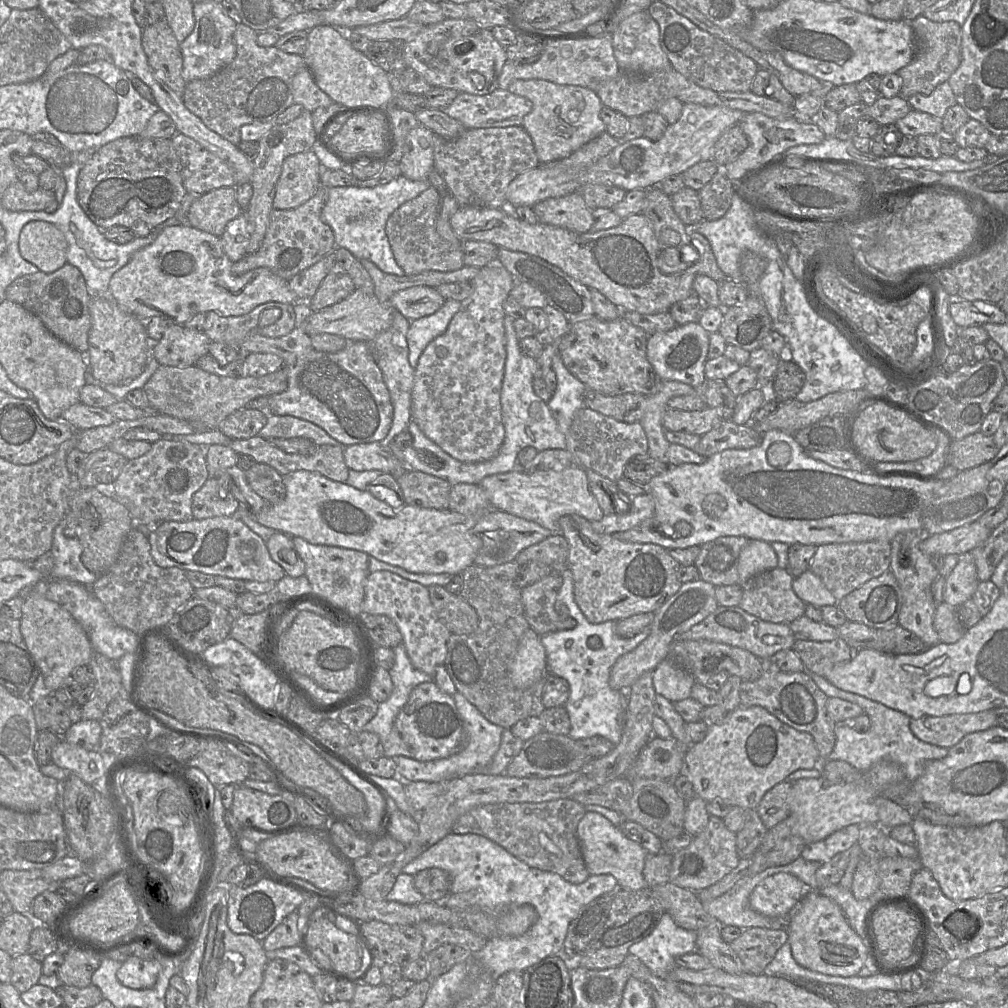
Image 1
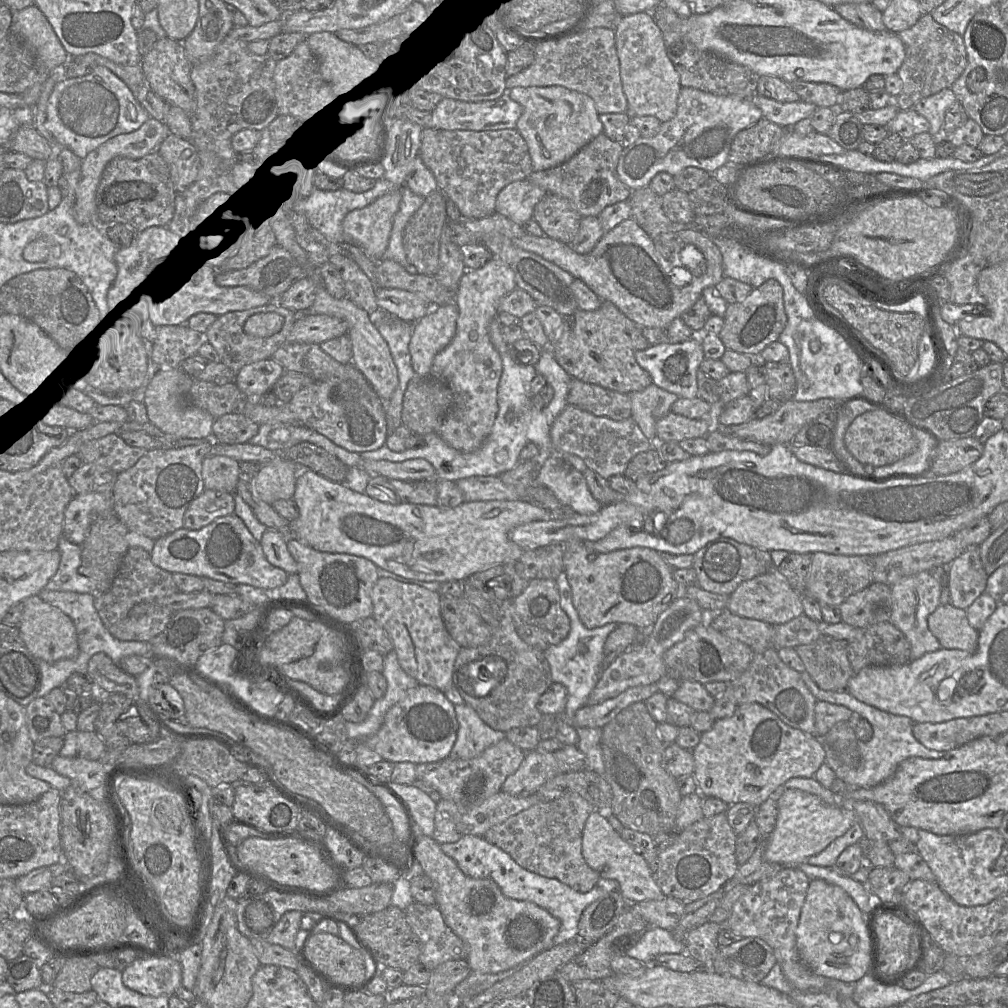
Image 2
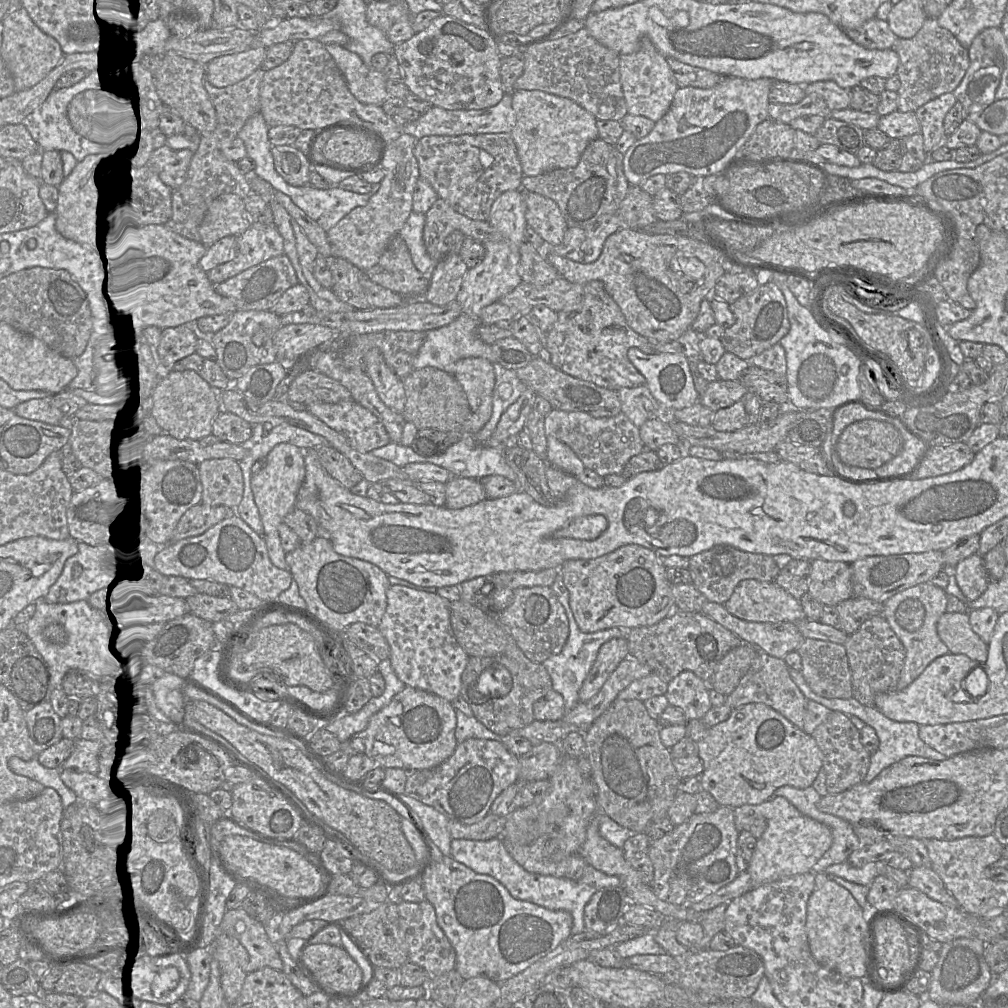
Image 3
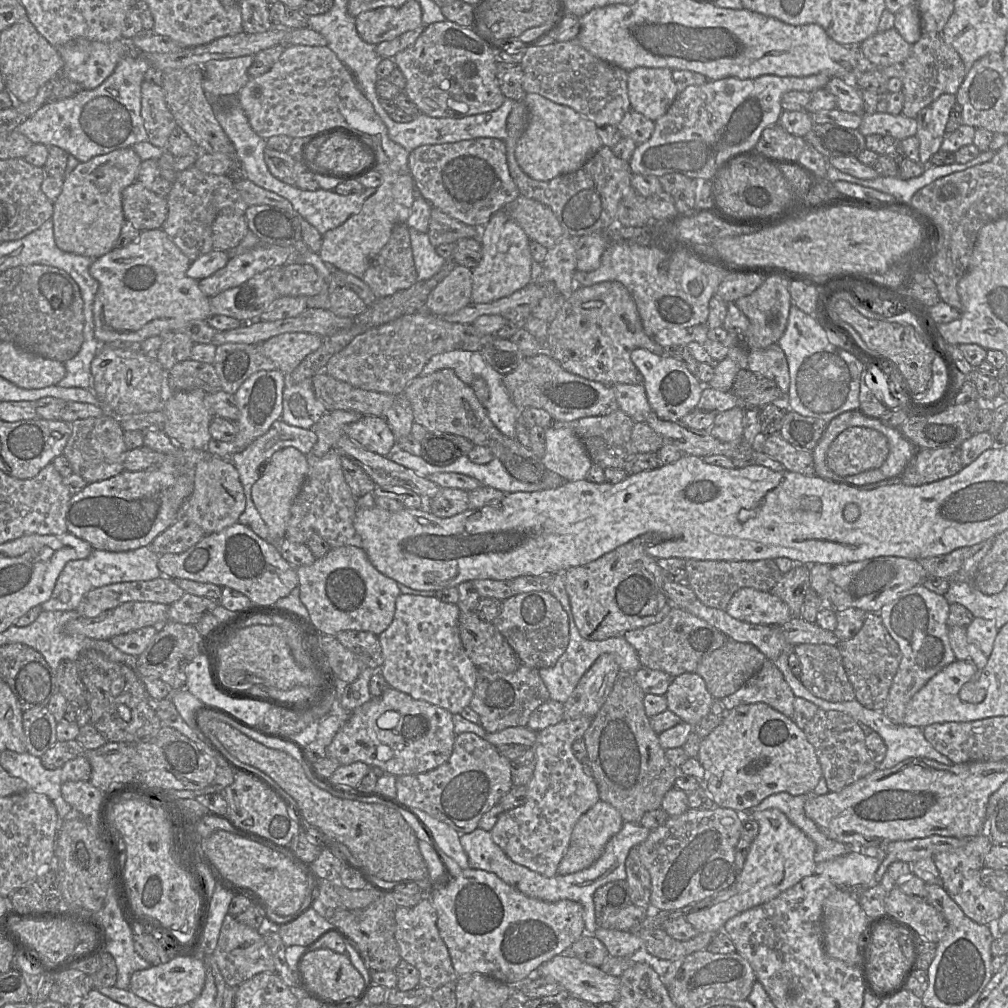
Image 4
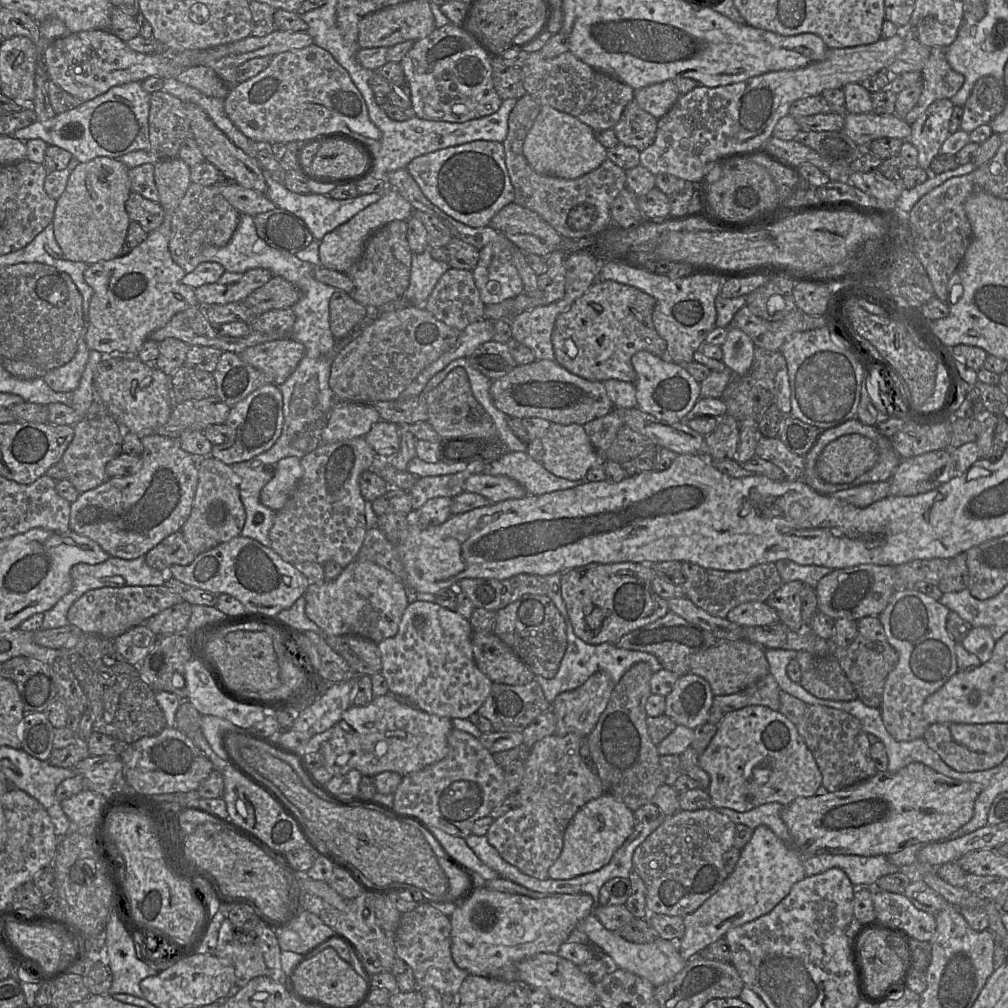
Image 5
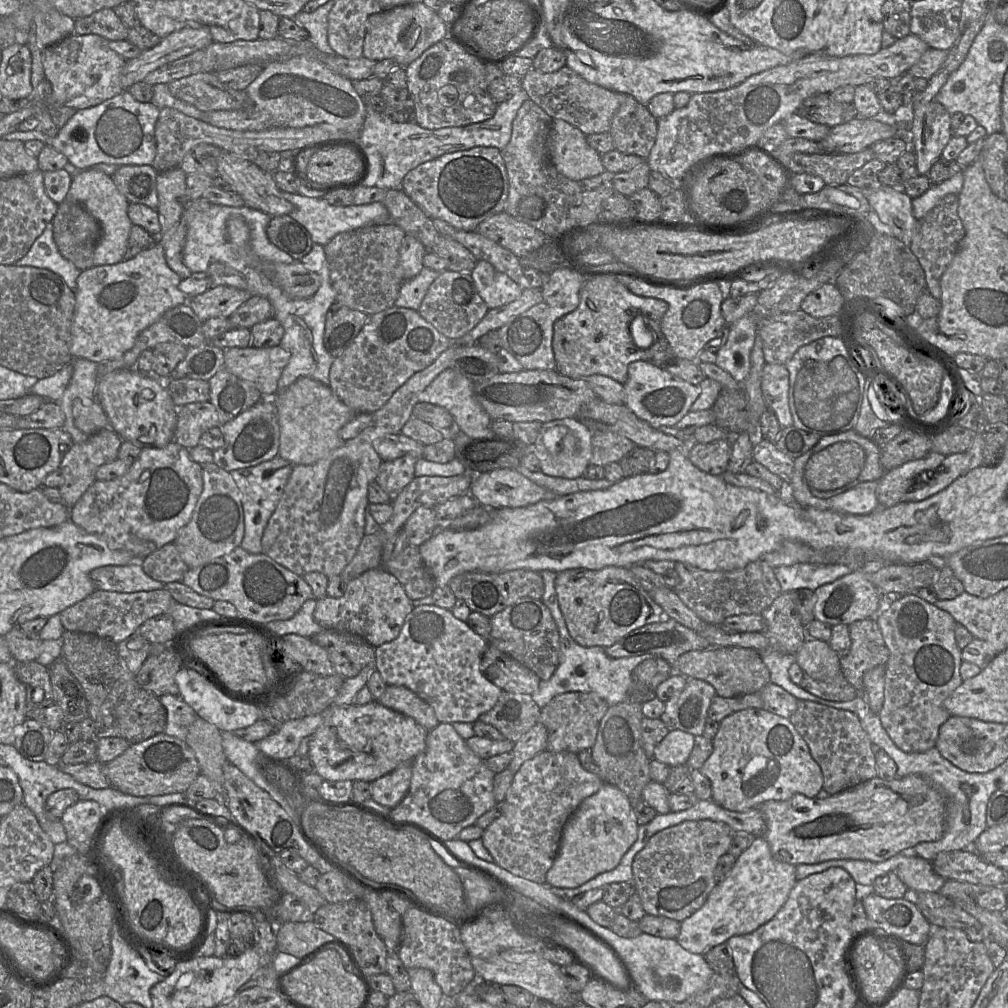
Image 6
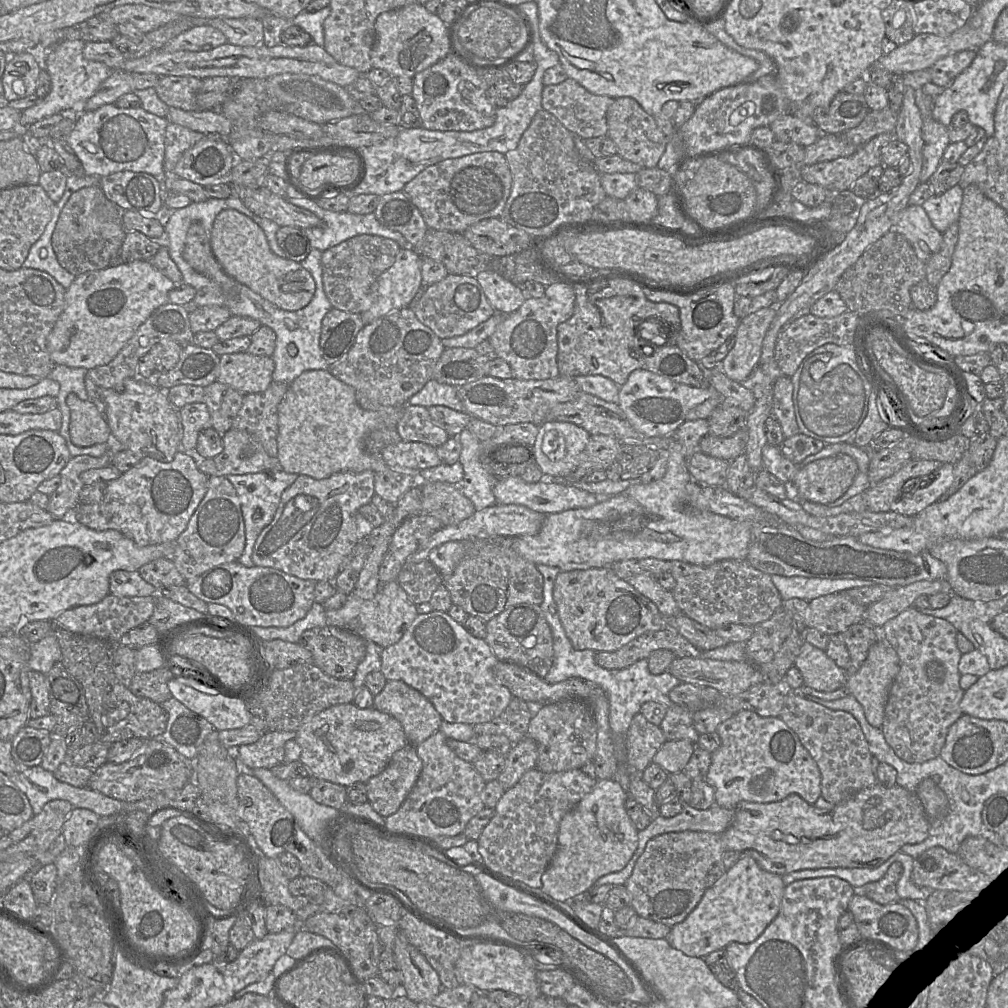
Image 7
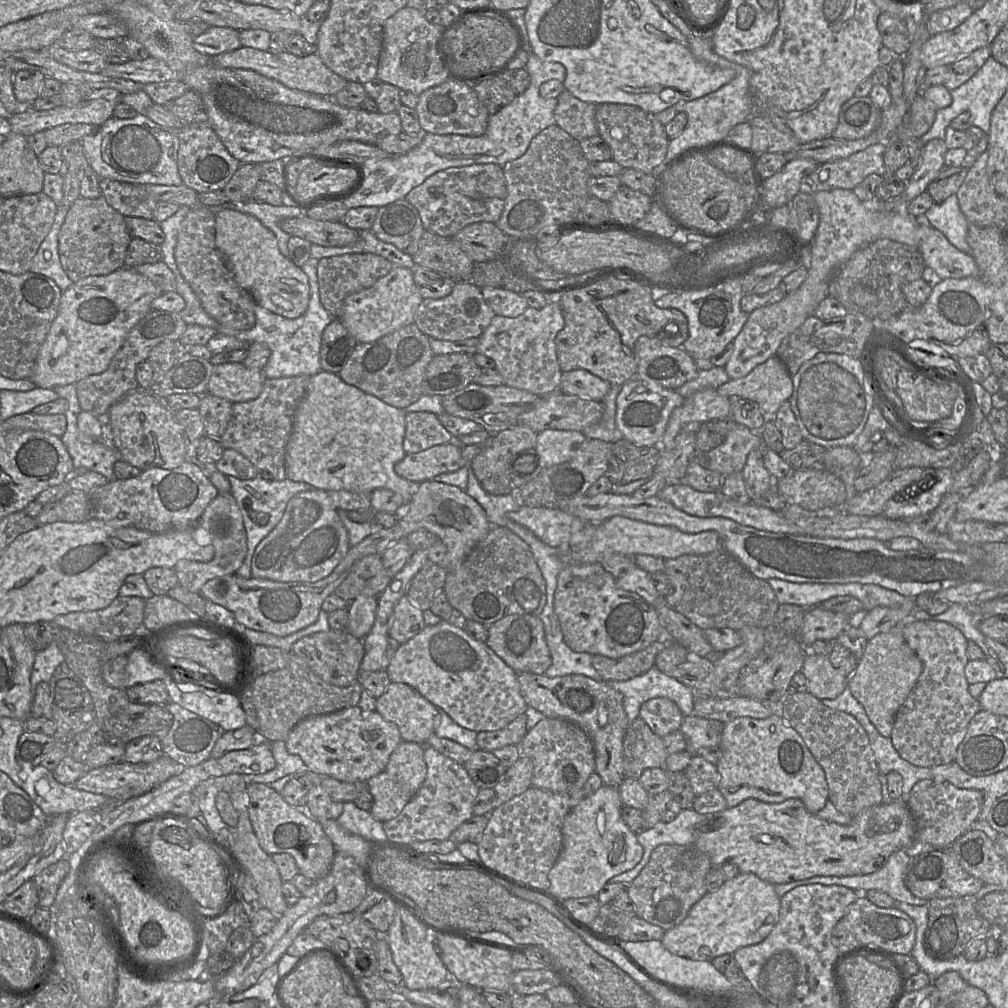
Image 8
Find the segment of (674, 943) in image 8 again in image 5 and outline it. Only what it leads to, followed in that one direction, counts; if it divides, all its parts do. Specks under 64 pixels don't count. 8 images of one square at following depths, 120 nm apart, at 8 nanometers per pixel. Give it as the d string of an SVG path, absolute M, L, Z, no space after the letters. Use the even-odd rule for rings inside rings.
M758 826L741 851L733 872L720 888L696 911L683 918L685 934L677 942L680 955L688 961L706 946L724 937L735 927L751 922L772 911L806 875L803 858L768 827Z

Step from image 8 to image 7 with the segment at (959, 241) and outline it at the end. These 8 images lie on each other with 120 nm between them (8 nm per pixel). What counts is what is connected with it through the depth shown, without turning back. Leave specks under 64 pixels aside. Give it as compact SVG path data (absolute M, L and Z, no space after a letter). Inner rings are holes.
M957 184L941 195L932 195L922 208L932 225L940 232L945 232L950 225L958 222L963 199L963 189Z

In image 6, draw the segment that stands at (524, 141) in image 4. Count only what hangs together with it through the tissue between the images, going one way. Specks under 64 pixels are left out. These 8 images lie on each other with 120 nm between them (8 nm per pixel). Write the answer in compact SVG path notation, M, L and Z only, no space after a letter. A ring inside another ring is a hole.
M554 119L548 136L548 154L556 169L572 180L582 180L605 171L602 155L587 142L578 128Z

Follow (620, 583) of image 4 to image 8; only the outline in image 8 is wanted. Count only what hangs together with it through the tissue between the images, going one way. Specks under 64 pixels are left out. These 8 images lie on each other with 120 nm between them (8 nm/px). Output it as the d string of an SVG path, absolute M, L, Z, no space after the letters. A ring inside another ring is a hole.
M599 563L565 565L557 577L554 612L564 641L574 652L618 659L665 637L655 607L638 594L617 588L616 579Z

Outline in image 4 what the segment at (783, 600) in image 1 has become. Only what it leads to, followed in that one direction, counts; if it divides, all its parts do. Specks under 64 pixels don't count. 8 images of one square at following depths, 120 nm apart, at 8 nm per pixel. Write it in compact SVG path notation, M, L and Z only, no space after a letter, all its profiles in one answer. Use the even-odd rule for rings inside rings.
M753 588L735 592L725 611L737 620L756 625L781 626L792 618L789 607L779 597Z

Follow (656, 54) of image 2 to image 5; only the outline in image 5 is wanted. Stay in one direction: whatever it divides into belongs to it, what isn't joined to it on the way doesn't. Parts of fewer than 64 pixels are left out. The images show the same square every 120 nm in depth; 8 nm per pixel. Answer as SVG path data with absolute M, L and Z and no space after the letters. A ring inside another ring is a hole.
M666 80L635 90L634 99L640 108L658 120L673 107L679 97L675 82Z

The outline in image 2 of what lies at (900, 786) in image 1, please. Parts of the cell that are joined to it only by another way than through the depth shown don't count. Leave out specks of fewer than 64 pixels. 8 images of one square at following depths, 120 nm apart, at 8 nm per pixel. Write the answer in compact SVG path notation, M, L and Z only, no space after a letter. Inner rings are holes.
M806 670L801 673L801 676L808 689L818 701L845 706L853 711L854 714L865 718L872 725L872 738L869 741L860 741L858 739L858 748L861 756L861 764L858 768L850 768L843 765L832 750L824 744L824 763L834 771L836 778L843 781L850 789L873 788L881 784L892 777L898 765L907 758L921 757L926 759L939 759L944 756L945 752L928 749L914 737L912 731L914 722L909 717L894 715L868 705L847 691L832 692L822 690L812 680Z

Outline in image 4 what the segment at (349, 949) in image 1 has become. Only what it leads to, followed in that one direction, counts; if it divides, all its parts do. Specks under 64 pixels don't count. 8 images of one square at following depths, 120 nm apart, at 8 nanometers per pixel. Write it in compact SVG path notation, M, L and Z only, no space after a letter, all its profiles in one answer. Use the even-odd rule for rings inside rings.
M331 949L304 953L300 971L309 990L333 1000L350 1000L361 994L365 980L351 960Z

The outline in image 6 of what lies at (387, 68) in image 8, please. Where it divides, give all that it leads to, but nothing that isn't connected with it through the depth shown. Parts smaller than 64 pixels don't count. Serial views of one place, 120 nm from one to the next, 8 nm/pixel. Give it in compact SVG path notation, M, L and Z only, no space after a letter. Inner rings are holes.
M423 2L402 5L368 17L363 56L376 62L393 59L400 67L407 67L425 50L446 37L448 37L447 24L436 11Z

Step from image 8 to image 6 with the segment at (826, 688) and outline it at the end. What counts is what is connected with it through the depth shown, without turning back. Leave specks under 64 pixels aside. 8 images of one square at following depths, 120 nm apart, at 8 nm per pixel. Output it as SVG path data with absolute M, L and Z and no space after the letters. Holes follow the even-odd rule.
M807 638L795 655L795 663L800 666L804 674L815 680L830 680L842 673L841 657L827 642Z

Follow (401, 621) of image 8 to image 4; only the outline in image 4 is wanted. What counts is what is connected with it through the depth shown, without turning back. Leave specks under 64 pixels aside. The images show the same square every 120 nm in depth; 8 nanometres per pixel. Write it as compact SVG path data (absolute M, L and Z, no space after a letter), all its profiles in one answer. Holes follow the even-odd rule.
M344 545L330 551L308 566L296 568L300 600L317 629L330 636L346 630L369 631L380 635L392 623L396 599L401 594L398 582L379 572L362 547Z

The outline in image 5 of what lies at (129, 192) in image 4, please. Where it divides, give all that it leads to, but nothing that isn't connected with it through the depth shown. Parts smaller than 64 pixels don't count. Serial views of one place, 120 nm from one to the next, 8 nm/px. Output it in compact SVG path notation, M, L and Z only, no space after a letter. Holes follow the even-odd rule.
M131 192L125 203L131 221L139 223L148 233L156 230L164 221L164 210L159 203Z

